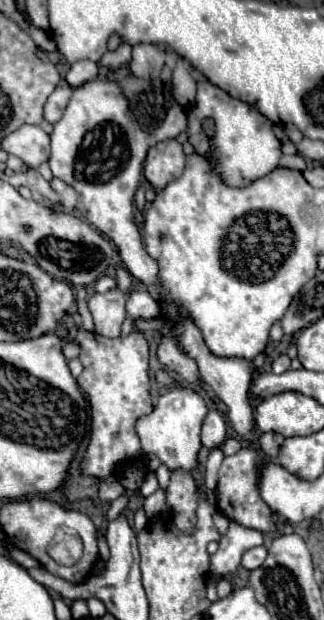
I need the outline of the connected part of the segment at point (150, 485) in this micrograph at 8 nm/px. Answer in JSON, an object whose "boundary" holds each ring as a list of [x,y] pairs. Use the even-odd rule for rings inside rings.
{"boundary":[[[149,471],[139,491],[141,491],[141,495],[143,495],[143,497],[147,497],[147,495],[151,495],[151,493],[153,493],[157,487],[159,487],[159,483],[157,483],[157,475],[155,475],[153,471]]]}

